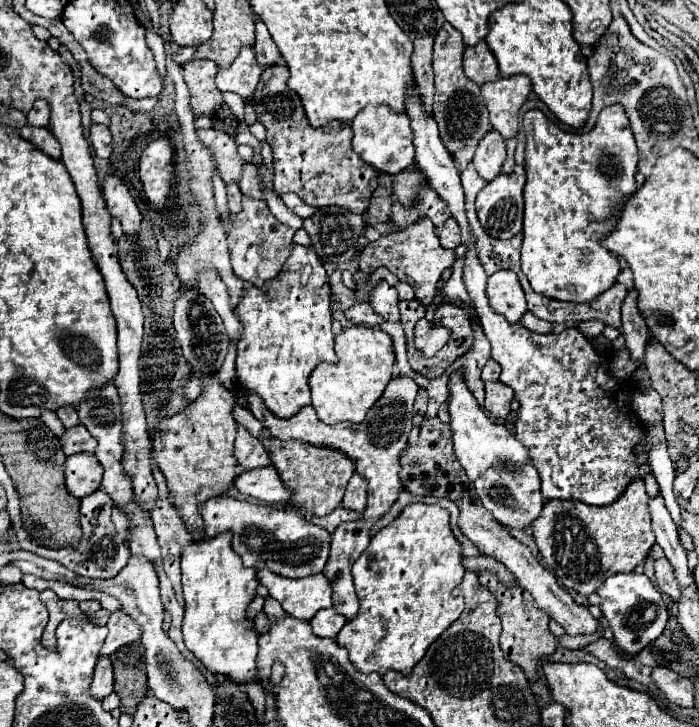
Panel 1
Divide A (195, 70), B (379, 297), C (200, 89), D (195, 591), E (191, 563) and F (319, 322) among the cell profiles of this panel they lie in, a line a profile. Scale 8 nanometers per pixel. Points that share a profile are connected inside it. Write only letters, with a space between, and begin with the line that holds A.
A C
B
D E
F

